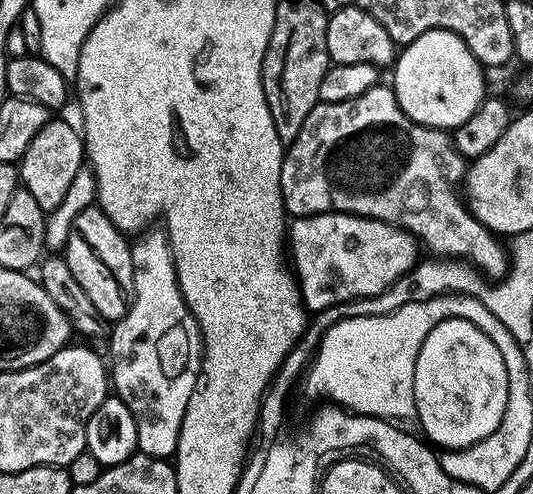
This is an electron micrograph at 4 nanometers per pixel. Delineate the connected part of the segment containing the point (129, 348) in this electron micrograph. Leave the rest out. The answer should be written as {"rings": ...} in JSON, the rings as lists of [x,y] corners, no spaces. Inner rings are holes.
{"rings":[[[160,228],[151,230],[141,233],[137,237],[141,238],[131,243],[134,270],[132,307],[110,330],[110,338],[112,334],[110,386],[115,397],[120,398],[126,404],[126,408],[130,408],[134,424],[138,424],[139,453],[168,460],[175,455],[182,420],[186,416],[190,396],[196,390],[196,375],[200,372],[204,343],[200,336],[200,325],[196,323],[196,318],[190,312],[180,291],[167,233]]]}

